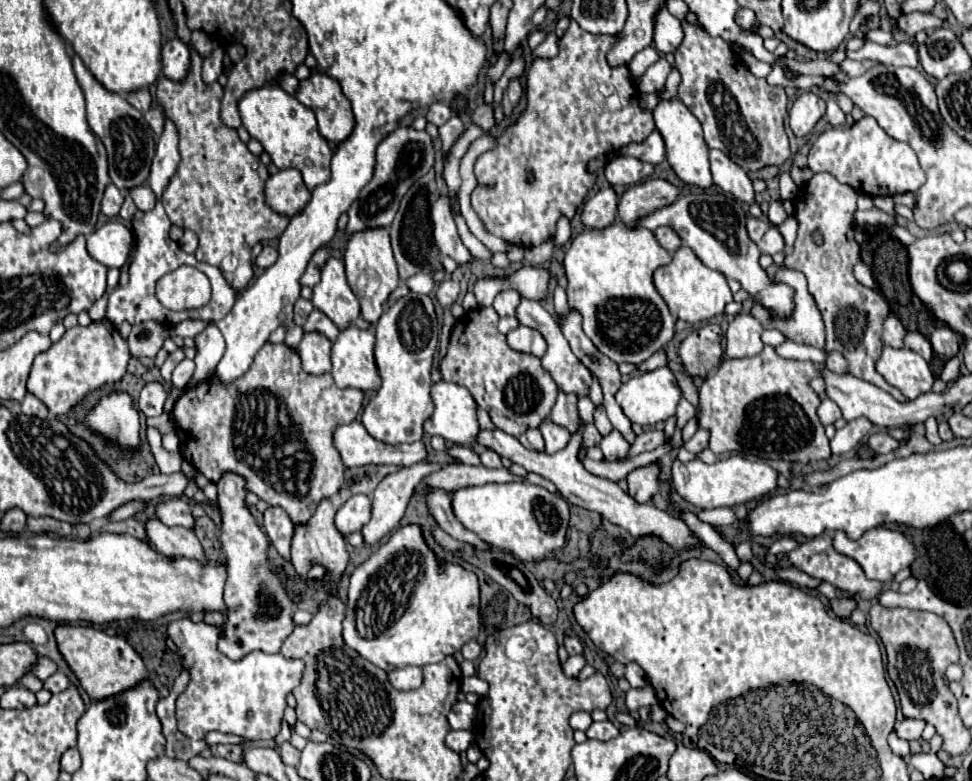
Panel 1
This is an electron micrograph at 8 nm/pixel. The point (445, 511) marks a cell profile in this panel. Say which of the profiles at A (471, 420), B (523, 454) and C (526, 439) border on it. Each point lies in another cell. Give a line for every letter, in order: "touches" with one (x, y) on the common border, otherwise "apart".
A: apart
B: apart
C: apart

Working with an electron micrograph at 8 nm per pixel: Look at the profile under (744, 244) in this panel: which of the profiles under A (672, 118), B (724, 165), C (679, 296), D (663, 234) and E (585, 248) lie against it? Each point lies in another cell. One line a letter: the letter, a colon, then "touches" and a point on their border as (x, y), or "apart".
A: touches (704, 187)
B: touches (729, 193)
C: touches (703, 262)
D: touches (672, 229)
E: touches (645, 228)

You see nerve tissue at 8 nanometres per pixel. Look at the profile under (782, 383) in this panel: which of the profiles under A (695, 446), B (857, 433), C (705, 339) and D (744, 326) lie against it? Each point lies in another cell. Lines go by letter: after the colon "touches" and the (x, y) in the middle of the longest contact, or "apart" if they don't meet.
A: touches (708, 433)
B: touches (830, 449)
C: touches (715, 369)
D: touches (745, 357)

